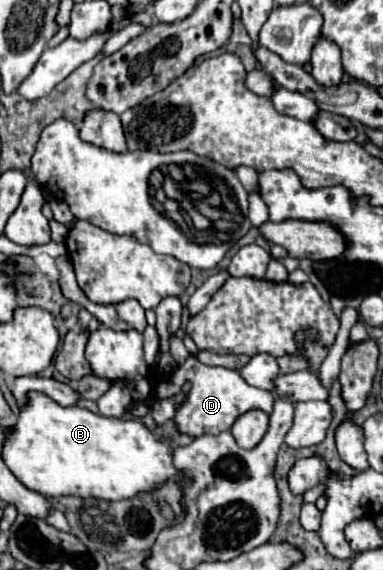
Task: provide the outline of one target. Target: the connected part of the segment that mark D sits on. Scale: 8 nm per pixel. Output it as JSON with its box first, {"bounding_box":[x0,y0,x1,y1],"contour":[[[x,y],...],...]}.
{"bounding_box":[157,356,275,438],"contour":[[[189,356],[183,366],[179,366],[171,376],[167,376],[163,382],[159,382],[157,396],[167,398],[167,396],[179,392],[179,388],[183,386],[185,380],[191,382],[191,392],[189,392],[187,402],[177,410],[175,422],[177,422],[179,430],[189,434],[189,436],[197,438],[197,436],[203,436],[203,434],[219,434],[219,432],[231,430],[233,422],[241,414],[245,414],[249,410],[255,410],[255,408],[259,408],[267,414],[273,410],[275,396],[271,392],[259,390],[259,388],[247,384],[237,370],[205,366],[195,356]]]}

